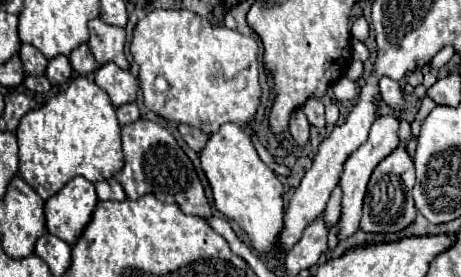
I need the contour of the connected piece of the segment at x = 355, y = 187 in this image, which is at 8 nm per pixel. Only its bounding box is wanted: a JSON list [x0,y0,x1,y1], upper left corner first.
[340,114,400,238]

